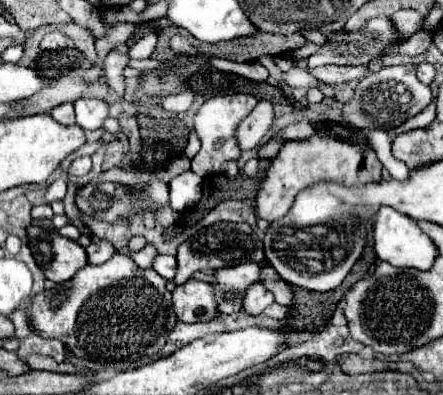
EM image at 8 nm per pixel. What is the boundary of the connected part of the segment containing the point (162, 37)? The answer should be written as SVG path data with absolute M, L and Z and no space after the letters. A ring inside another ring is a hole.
M169 26L164 29L164 31L160 31L158 33L158 45L156 45L156 49L154 49L154 53L152 53L152 59L156 59L156 61L166 61L173 60L178 56L174 56L172 49L170 49L170 39L177 34L178 27Z

